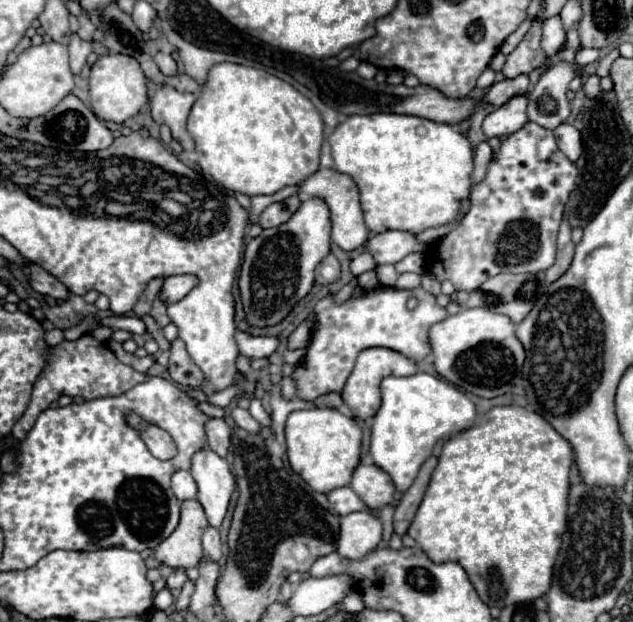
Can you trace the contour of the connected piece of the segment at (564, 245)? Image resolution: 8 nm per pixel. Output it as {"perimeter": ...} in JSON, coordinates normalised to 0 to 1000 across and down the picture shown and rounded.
{"perimeter":[[[889,355],[883,368],[883,384],[880,384],[880,420],[874,429],[864,432],[864,445],[861,445],[864,455],[874,455],[899,432],[905,420],[905,407],[908,407],[908,394],[902,391],[902,365],[899,359]]]}

